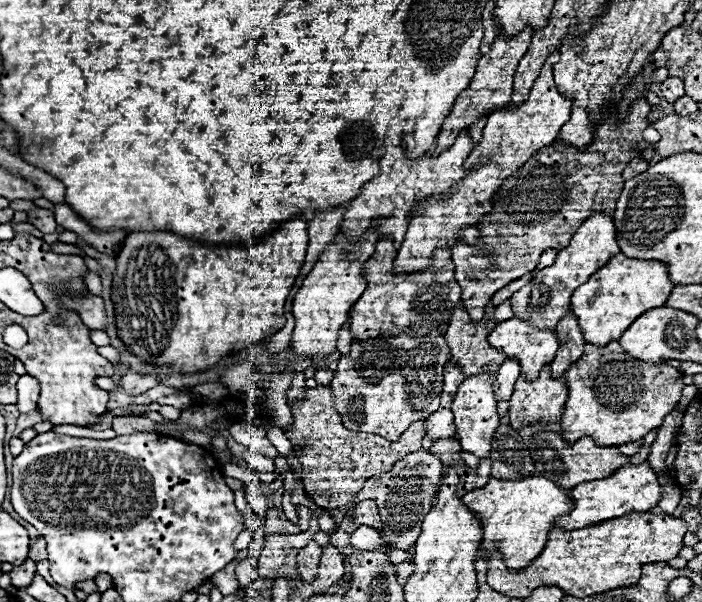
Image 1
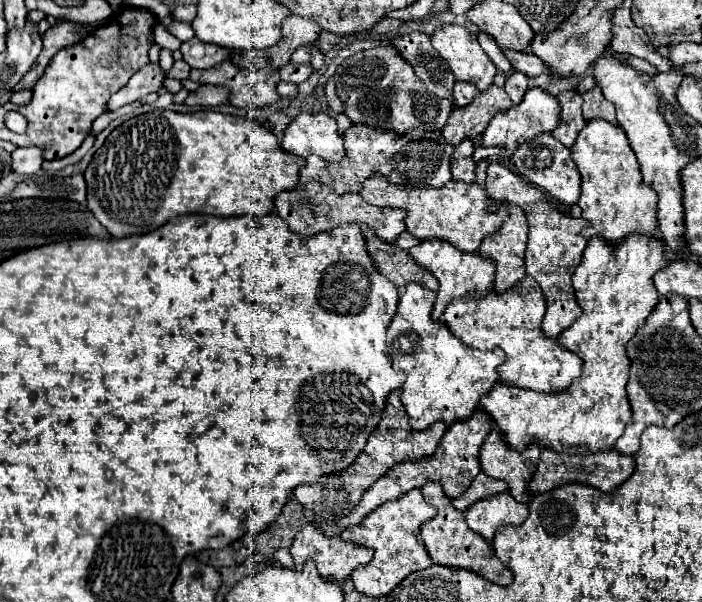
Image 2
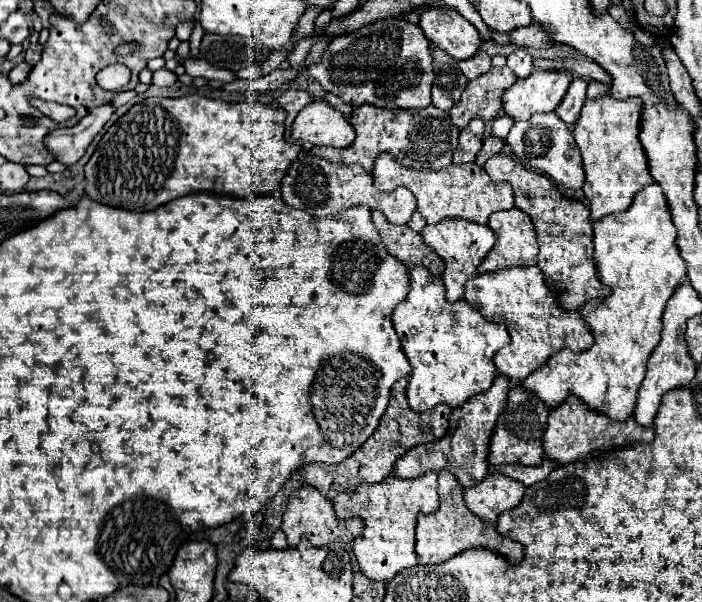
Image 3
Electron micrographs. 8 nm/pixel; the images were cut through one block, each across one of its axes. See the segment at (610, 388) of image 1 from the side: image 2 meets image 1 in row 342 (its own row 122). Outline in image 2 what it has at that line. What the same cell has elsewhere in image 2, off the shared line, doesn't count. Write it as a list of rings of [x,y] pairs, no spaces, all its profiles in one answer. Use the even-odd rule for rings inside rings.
[[[590,88],[586,92],[582,90],[576,90],[580,96],[582,96],[582,116],[586,122],[590,120],[596,120],[596,118],[602,118],[606,122],[612,122],[618,126],[618,120],[616,120],[616,114],[614,114],[614,106],[604,98],[602,90],[600,88]]]

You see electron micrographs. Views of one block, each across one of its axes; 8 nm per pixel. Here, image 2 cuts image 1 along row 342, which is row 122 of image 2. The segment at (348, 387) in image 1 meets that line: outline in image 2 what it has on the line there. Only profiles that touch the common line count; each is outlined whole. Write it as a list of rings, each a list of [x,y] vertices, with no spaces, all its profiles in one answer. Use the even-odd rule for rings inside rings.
[[[388,42],[378,48],[350,56],[326,84],[328,106],[334,114],[346,114],[352,124],[364,124],[380,130],[406,134],[412,128],[442,130],[450,112],[452,100],[436,98],[416,78],[412,66],[392,50]]]

